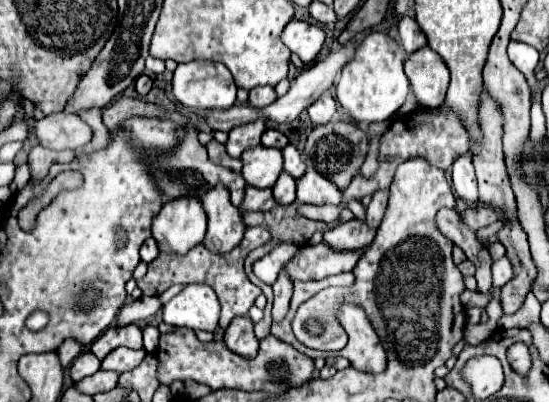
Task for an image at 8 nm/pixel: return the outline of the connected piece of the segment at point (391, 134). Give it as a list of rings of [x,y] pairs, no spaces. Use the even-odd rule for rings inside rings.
[[[419,110],[419,112],[407,114],[407,116],[399,116],[381,138],[379,170],[375,172],[375,176],[365,180],[361,174],[357,174],[355,180],[343,191],[343,196],[347,200],[361,200],[363,196],[367,196],[379,188],[389,188],[393,174],[397,170],[397,164],[405,162],[409,158],[419,156],[419,158],[425,158],[429,164],[433,164],[441,170],[447,170],[455,162],[455,158],[465,152],[469,152],[469,136],[455,114],[443,114],[443,112],[435,114],[429,110]]]

